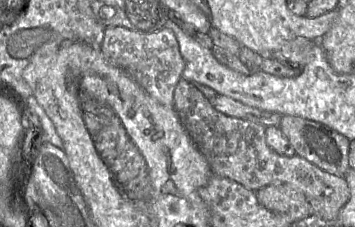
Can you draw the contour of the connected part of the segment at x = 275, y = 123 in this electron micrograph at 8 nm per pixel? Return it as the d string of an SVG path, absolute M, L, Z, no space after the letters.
M217 94L217 96L209 100L215 109L225 115L255 122L265 127L279 127L283 116L248 106L221 94Z

